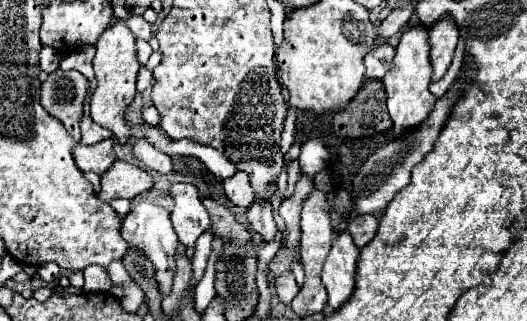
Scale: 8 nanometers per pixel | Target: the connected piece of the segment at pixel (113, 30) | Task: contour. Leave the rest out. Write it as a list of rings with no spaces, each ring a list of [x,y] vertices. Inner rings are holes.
[[[116,19],[112,27],[106,27],[96,43],[96,57],[94,57],[94,73],[98,87],[90,101],[90,117],[100,123],[102,127],[110,129],[114,137],[118,137],[120,143],[126,143],[132,135],[132,129],[124,121],[124,109],[132,103],[136,95],[136,75],[140,69],[138,57],[136,57],[136,35],[126,25],[126,19]]]

